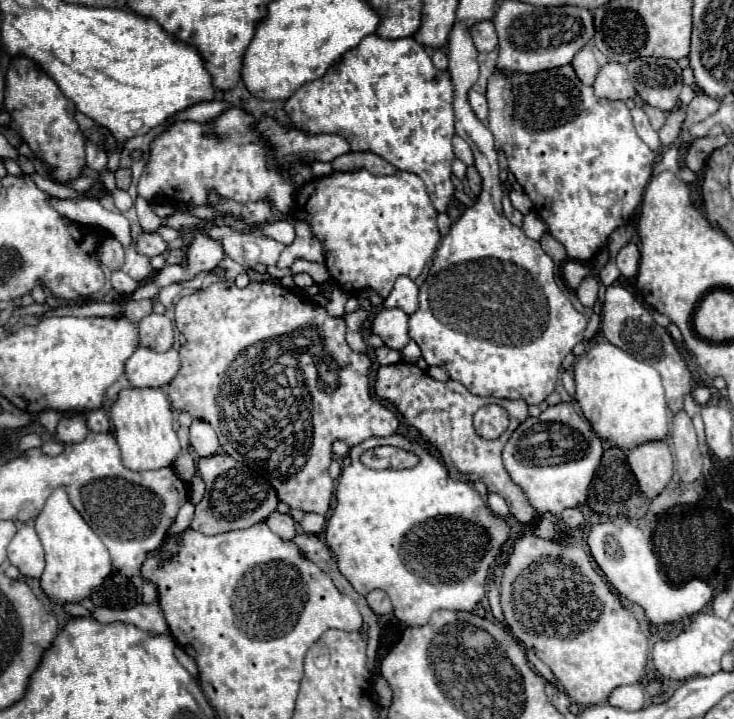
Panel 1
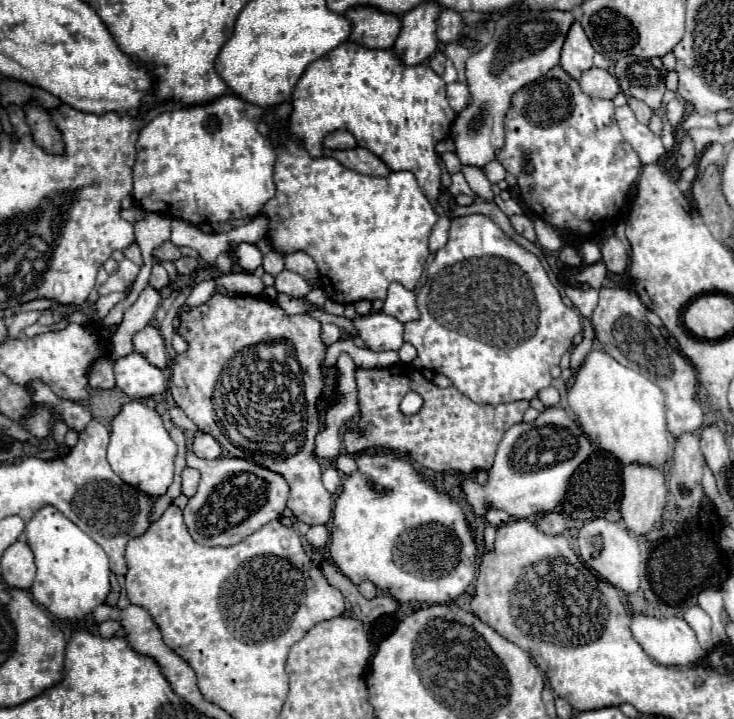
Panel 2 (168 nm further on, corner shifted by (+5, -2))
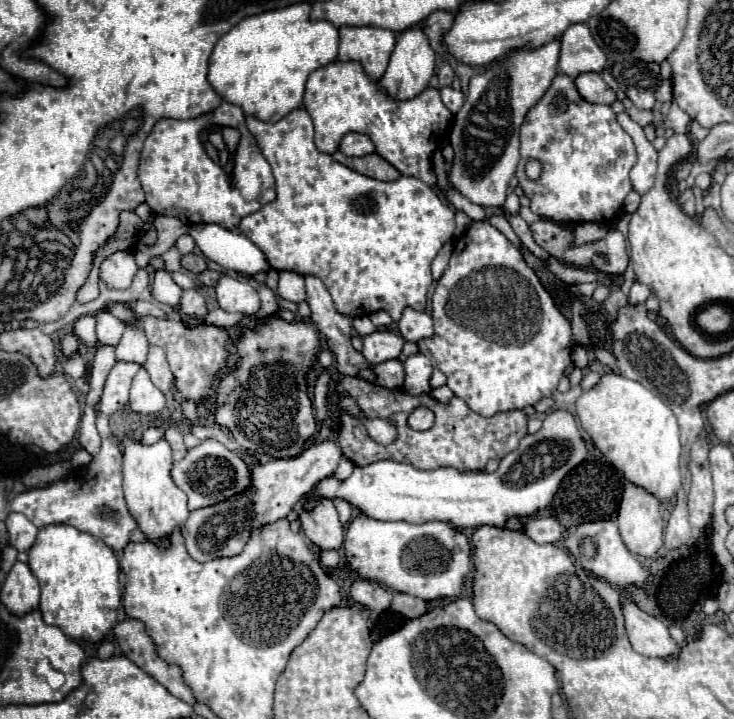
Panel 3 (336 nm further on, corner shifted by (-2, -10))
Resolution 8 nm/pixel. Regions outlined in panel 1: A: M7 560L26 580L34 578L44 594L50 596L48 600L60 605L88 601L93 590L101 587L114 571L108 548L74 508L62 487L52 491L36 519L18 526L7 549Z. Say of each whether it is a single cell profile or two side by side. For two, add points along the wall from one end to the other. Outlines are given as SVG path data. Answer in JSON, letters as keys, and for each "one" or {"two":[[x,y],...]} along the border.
{"A":{"two":[[32,522],[44,552],[44,568],[37,581]]}}

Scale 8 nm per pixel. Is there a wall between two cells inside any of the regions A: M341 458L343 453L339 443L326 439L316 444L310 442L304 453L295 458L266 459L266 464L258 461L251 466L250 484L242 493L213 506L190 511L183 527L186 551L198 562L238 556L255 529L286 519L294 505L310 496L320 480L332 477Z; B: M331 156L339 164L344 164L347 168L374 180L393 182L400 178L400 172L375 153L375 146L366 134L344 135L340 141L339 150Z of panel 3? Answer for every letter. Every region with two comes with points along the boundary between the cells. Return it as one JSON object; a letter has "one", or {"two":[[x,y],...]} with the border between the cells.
{"A":"one","B":{"two":[[339,151],[351,156],[374,153]]}}

